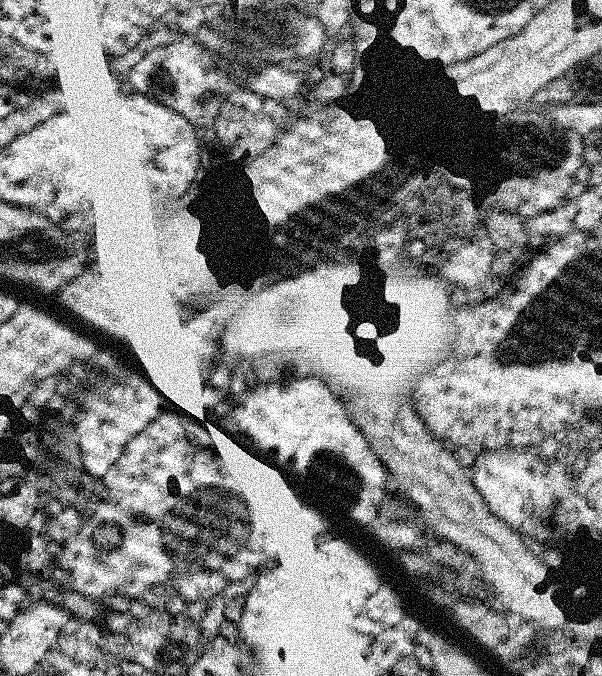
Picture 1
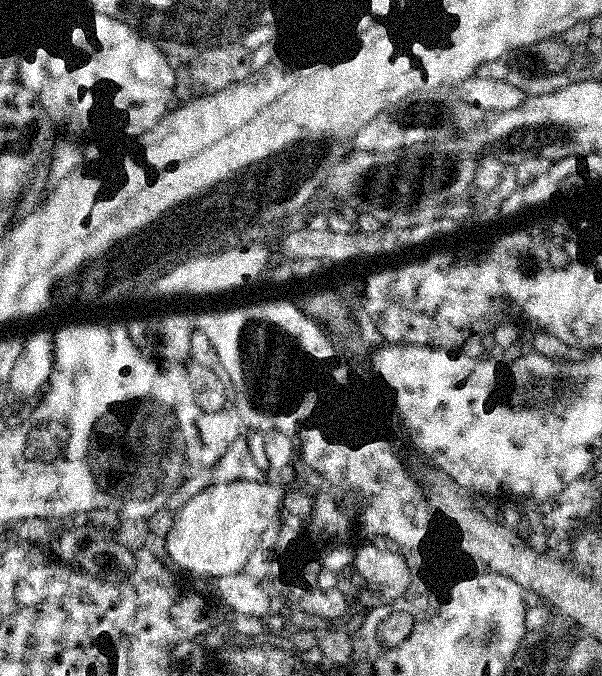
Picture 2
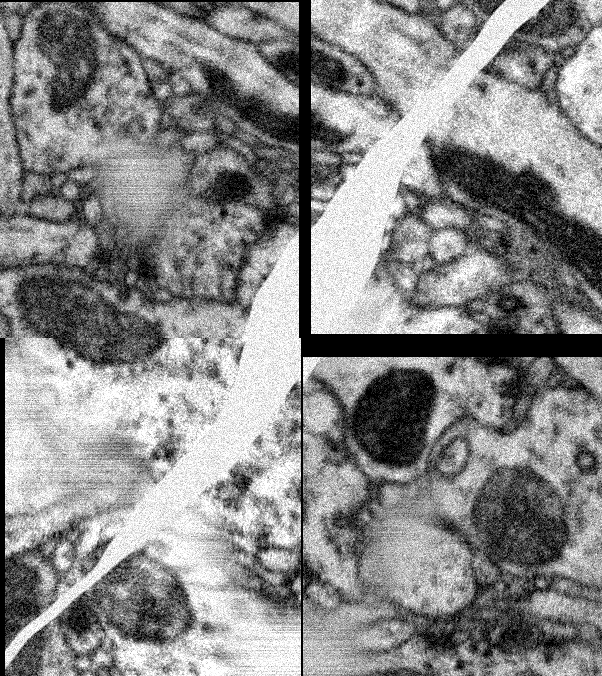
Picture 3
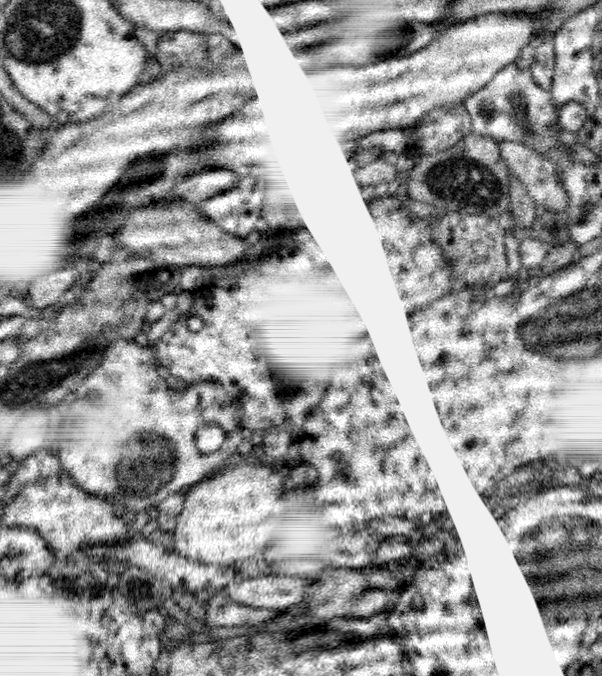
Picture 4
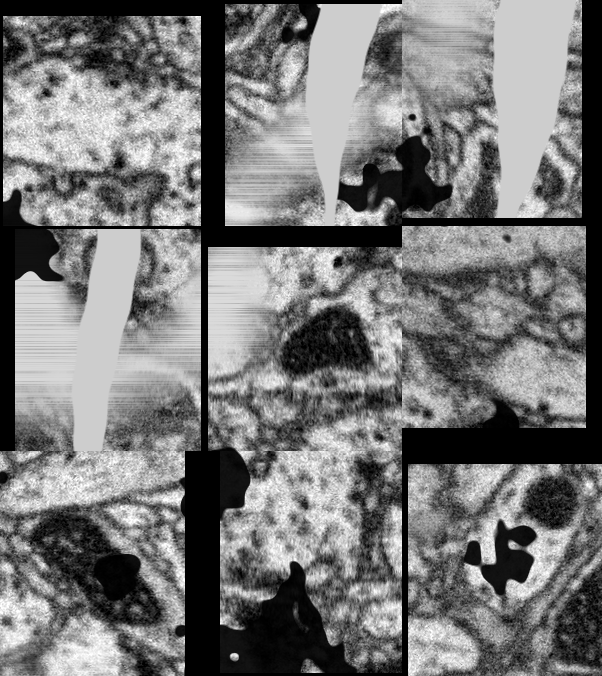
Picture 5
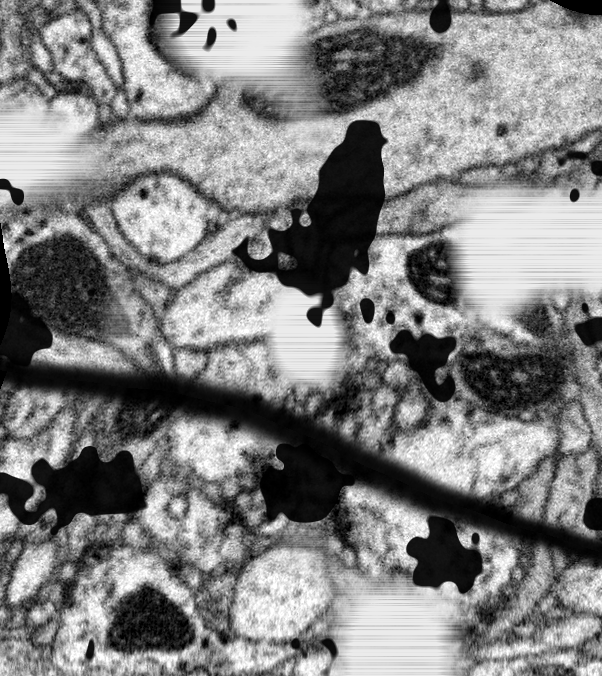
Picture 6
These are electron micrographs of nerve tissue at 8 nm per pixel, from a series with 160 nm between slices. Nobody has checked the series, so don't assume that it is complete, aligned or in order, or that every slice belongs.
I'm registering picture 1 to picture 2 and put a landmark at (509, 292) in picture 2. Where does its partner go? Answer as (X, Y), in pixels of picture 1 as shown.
(573, 368)

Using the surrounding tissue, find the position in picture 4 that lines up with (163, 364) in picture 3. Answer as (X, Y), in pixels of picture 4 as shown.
(518, 358)

